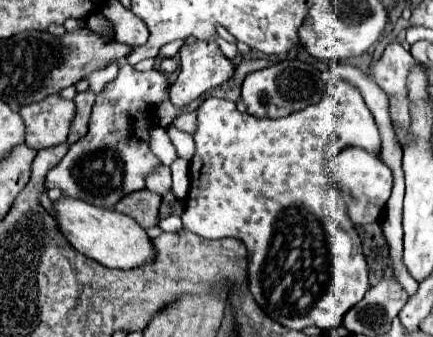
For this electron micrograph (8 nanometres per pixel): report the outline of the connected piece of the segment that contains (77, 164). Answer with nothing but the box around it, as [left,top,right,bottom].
[47,64,167,208]

